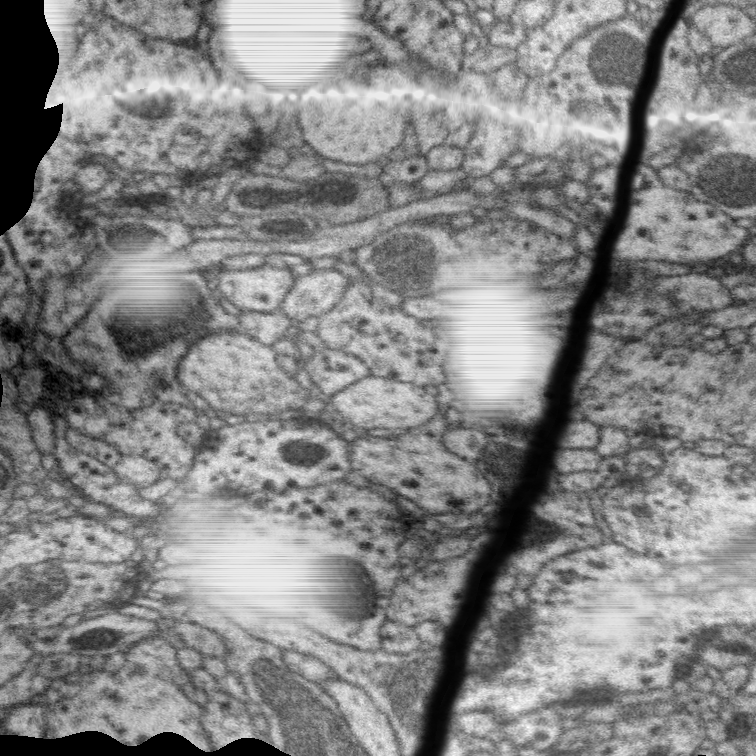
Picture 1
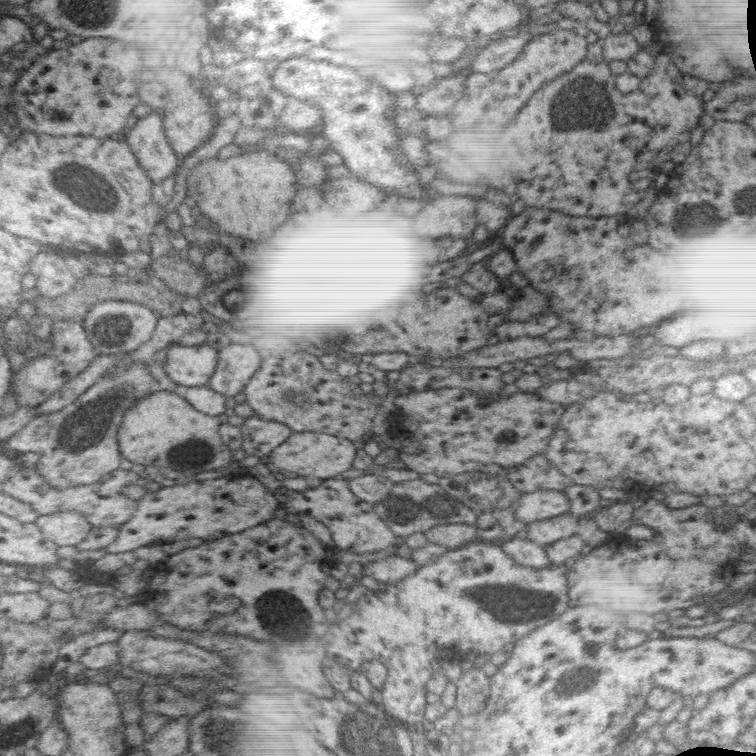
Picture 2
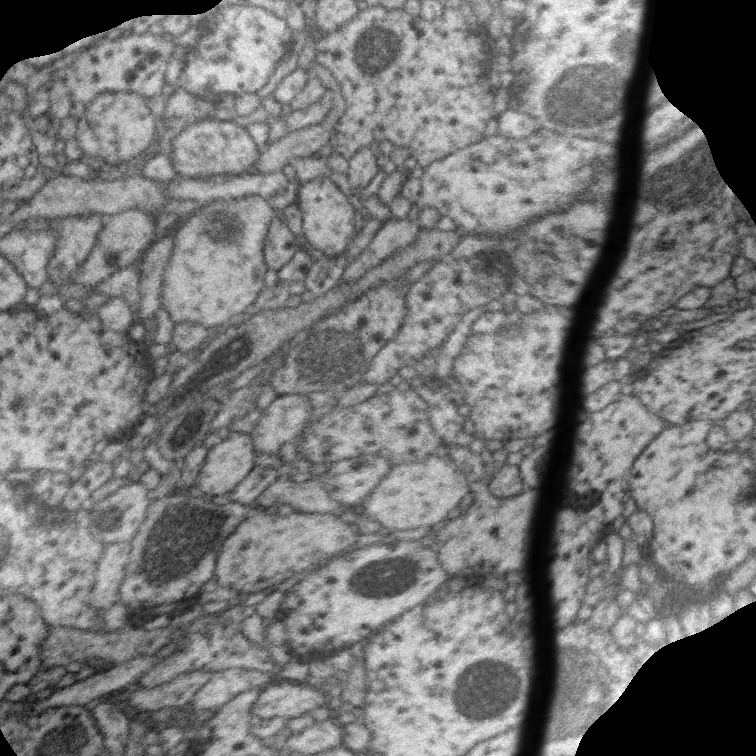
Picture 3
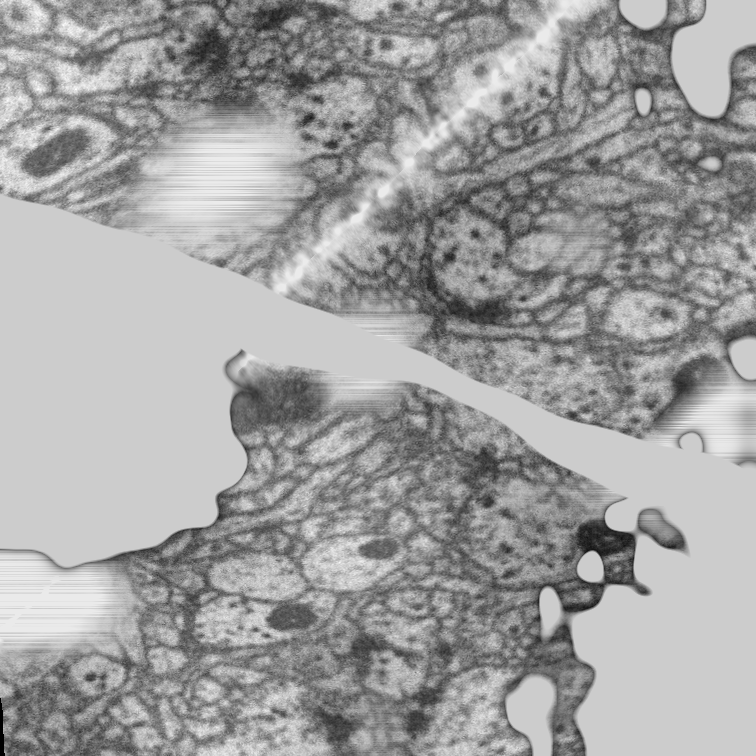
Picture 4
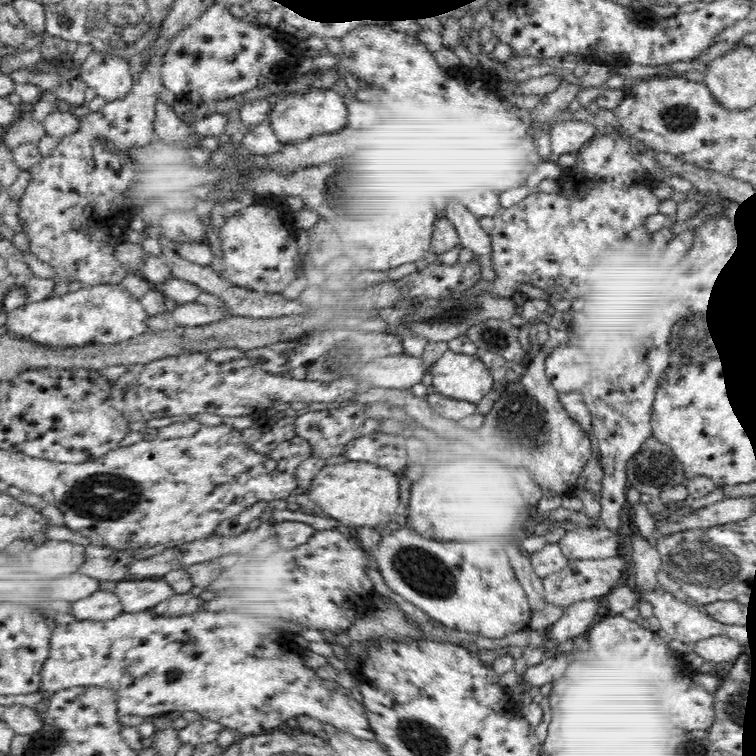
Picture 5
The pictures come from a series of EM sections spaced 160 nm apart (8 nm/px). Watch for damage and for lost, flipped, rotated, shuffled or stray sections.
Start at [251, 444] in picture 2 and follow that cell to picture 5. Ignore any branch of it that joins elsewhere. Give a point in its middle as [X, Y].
[387, 451]

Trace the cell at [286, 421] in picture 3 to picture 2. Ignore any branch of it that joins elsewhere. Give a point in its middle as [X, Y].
[236, 364]

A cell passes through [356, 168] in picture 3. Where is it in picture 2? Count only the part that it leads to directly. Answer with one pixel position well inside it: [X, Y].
[441, 219]

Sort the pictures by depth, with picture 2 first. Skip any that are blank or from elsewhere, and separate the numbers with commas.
2, 1, 3, 5, 4

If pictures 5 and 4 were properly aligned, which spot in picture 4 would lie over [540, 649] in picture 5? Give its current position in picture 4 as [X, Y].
[184, 664]

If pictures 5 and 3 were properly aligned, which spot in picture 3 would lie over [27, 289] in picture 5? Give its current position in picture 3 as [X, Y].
[521, 121]

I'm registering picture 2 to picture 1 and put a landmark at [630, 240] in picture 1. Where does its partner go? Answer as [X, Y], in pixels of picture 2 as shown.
[592, 305]

